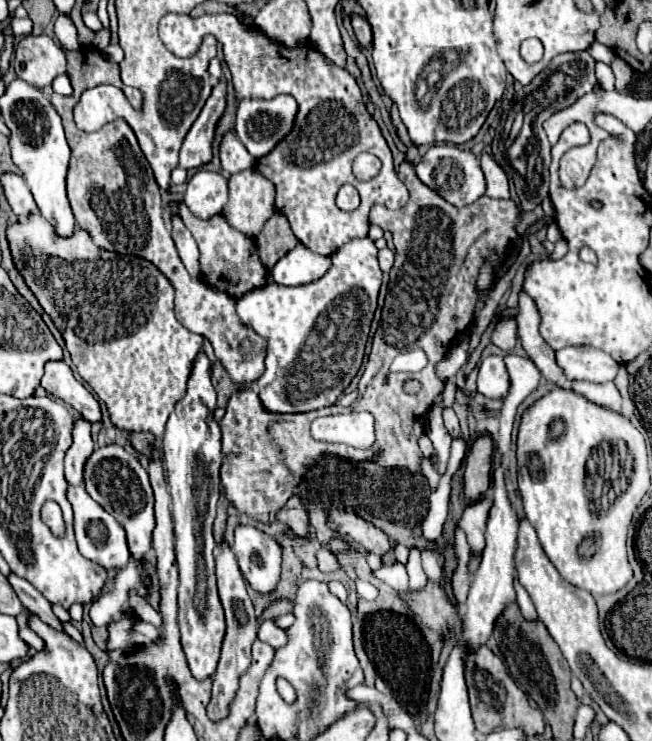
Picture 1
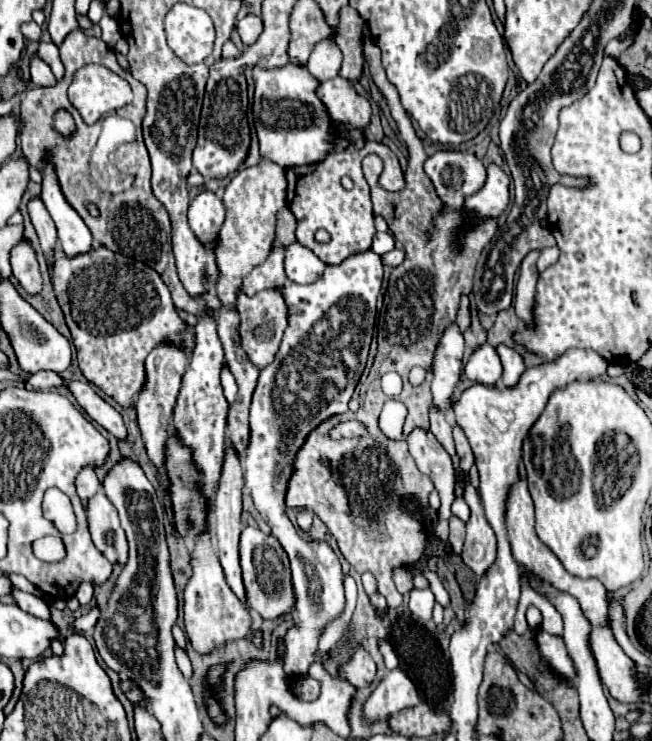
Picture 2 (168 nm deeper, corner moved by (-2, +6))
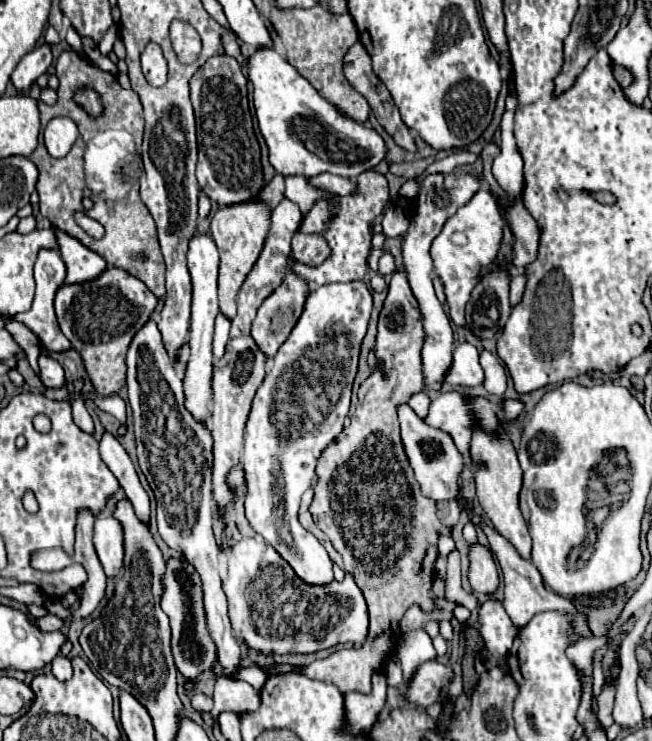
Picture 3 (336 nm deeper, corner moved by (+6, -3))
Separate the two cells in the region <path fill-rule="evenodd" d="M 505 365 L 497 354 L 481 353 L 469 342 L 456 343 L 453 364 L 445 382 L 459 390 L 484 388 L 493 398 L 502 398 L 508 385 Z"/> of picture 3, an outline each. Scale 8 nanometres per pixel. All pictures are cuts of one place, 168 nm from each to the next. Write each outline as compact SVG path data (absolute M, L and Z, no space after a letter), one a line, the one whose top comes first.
M469 342L456 343L453 364L445 382L459 390L475 390L483 387L485 374L479 364L479 352Z
M484 349L479 353L479 364L485 374L482 388L486 389L493 398L502 398L508 385L508 376L501 358Z

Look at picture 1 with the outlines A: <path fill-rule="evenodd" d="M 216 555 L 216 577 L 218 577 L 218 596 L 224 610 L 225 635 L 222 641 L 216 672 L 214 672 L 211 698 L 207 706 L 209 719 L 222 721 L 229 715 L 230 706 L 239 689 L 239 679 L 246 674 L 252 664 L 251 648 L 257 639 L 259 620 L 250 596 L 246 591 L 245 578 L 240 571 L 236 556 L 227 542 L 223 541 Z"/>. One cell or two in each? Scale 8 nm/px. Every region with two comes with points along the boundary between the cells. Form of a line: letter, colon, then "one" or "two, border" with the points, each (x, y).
A: one

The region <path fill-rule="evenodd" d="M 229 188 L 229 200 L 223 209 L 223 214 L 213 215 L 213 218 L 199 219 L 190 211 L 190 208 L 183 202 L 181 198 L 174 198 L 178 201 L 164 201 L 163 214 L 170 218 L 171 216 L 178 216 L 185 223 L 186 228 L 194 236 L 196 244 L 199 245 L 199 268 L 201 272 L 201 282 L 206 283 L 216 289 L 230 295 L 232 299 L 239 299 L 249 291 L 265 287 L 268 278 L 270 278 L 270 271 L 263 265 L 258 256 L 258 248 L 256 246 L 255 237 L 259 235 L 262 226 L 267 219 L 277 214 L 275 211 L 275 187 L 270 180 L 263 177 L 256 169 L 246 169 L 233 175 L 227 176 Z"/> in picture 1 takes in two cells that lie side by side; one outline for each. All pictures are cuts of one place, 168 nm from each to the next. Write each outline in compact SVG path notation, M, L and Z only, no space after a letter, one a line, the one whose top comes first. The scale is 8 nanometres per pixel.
M246 169L233 175L227 176L229 188L229 200L223 209L223 215L238 231L249 237L255 238L259 235L262 226L267 219L277 214L275 211L275 187L270 180L263 177L256 169Z
M181 198L174 199L178 201L170 201L170 203L168 200L164 201L163 214L168 218L171 216L180 217L194 236L196 244L199 245L201 282L206 283L216 291L230 295L232 299L239 299L249 291L265 287L268 278L270 278L270 271L260 261L255 238L230 226L223 214L213 215L213 218L199 219Z

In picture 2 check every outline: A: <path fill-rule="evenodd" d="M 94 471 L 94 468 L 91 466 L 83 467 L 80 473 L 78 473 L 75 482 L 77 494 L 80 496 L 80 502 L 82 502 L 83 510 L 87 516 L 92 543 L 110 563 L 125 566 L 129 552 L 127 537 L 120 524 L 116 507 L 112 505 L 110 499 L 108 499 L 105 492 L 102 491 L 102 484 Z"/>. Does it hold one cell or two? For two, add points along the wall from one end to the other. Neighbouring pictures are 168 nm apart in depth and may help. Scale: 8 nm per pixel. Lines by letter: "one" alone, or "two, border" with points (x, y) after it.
A: two, border (101, 491), (94, 494), (88, 500), (85, 512)

